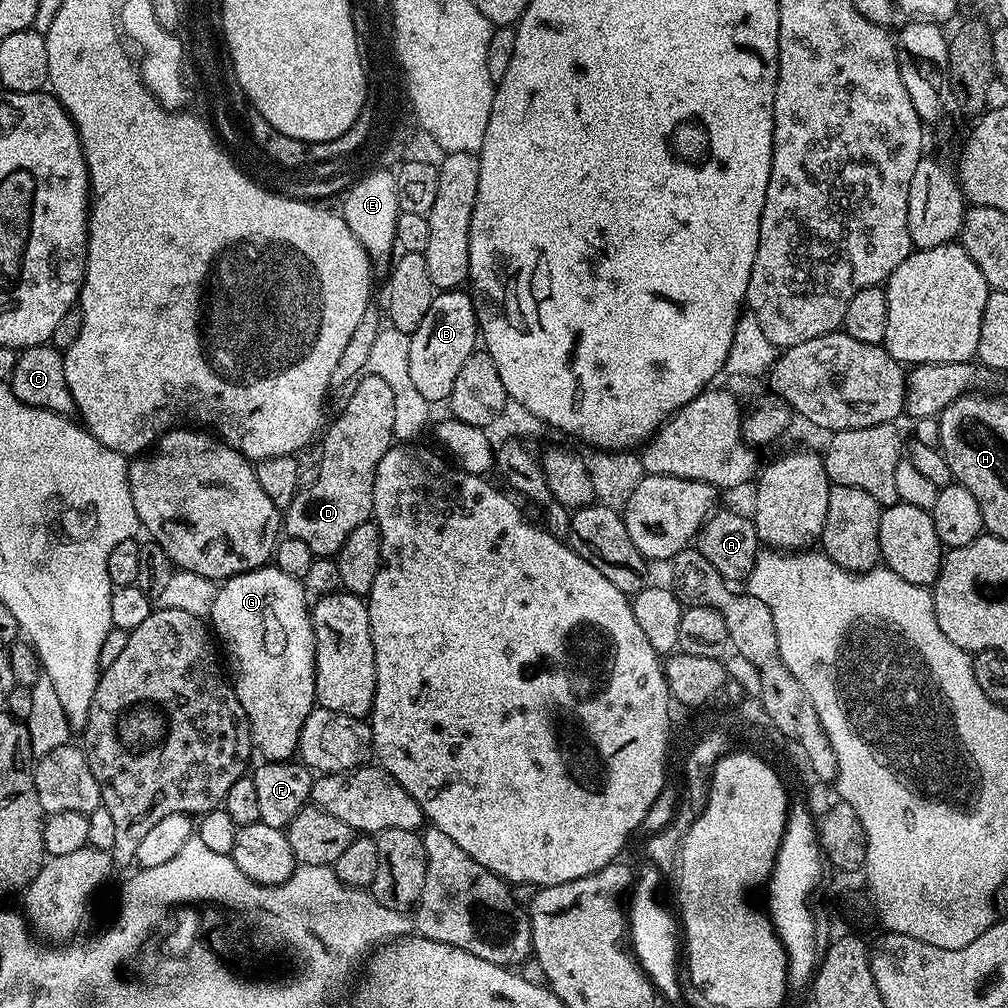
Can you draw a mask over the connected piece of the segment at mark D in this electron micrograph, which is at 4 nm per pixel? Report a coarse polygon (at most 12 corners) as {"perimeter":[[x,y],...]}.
{"perimeter":[[364,374],[282,516],[313,557],[369,523],[394,390]]}

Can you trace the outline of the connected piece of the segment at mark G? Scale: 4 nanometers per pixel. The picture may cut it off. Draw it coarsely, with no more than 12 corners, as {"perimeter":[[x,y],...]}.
{"perimeter":[[275,566],[216,589],[255,751],[292,760],[317,707],[303,583]]}

